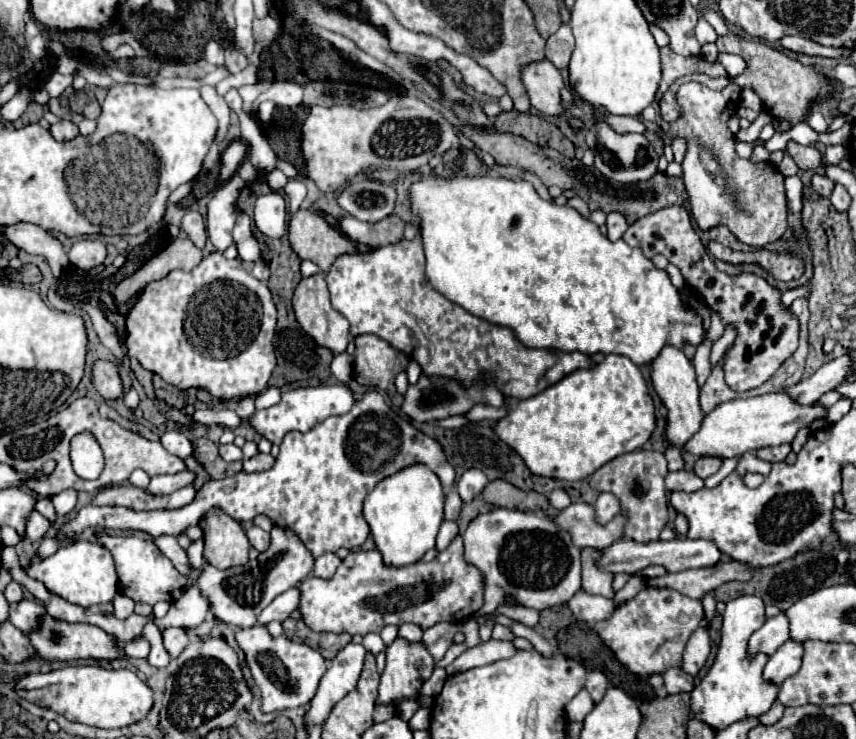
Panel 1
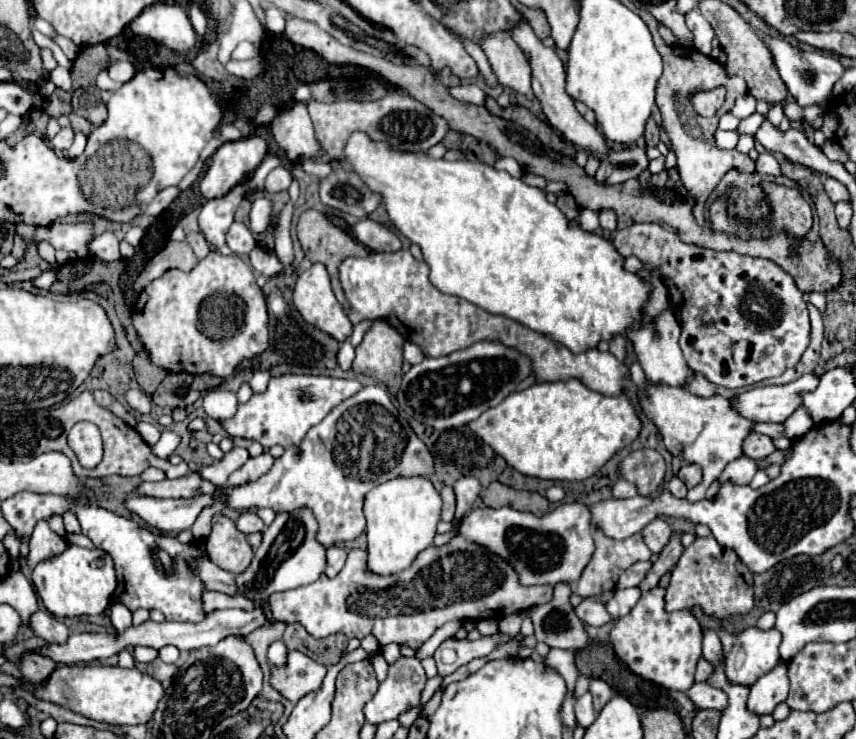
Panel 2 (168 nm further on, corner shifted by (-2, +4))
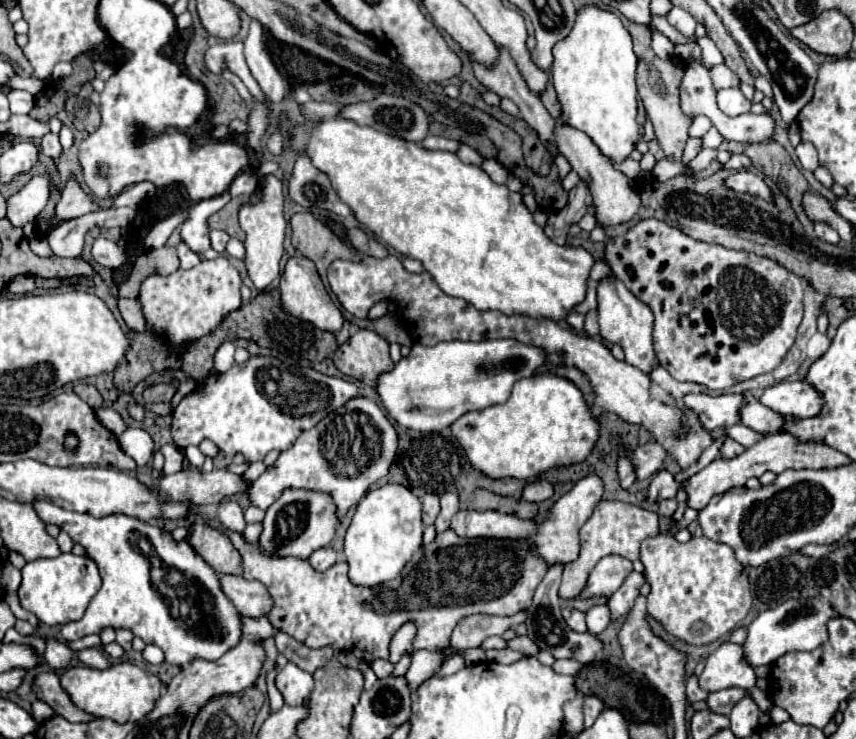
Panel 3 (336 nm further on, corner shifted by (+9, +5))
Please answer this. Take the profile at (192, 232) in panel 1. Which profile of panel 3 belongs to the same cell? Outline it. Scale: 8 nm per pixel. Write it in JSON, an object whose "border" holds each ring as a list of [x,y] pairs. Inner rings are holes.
{"border":[[[180,244],[178,246],[178,258],[180,258],[180,268],[188,270],[188,268],[194,268],[200,264],[200,256],[192,250],[188,250],[186,244]]]}

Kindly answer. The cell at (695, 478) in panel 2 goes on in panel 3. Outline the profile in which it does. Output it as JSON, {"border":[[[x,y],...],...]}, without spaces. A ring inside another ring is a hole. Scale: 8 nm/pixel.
{"border":[[[660,470],[650,486],[648,486],[648,492],[646,492],[646,502],[652,504],[652,502],[660,502],[660,500],[666,500],[666,498],[676,498],[676,492],[678,492],[678,484],[674,482],[674,476],[666,470]]]}

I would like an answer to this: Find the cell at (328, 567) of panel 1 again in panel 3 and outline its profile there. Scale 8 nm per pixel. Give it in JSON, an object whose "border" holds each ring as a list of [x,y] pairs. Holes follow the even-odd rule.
{"border":[[[320,548],[320,550],[316,550],[316,552],[312,552],[312,554],[308,556],[310,566],[312,566],[314,570],[318,570],[318,572],[328,570],[328,568],[334,566],[338,560],[340,560],[340,556],[338,556],[332,548]]]}

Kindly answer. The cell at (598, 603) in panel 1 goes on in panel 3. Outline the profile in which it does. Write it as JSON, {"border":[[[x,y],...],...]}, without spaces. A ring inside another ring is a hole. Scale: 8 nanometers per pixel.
{"border":[[[562,610],[562,618],[574,632],[586,632],[586,620],[584,614],[578,610]]]}

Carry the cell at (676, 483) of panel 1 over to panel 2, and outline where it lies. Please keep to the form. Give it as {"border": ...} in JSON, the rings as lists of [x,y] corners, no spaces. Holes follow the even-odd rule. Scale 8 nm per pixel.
{"border":[[[677,475],[667,481],[667,489],[669,489],[675,497],[685,497],[685,495],[687,495],[687,485],[685,485]]]}

